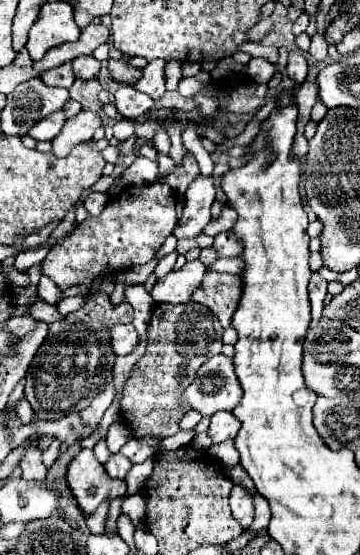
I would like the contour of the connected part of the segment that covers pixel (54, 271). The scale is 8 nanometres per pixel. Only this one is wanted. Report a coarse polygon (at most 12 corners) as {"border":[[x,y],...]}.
{"border":[[165,183],[125,187],[47,253],[61,291],[151,261],[177,225]]}

